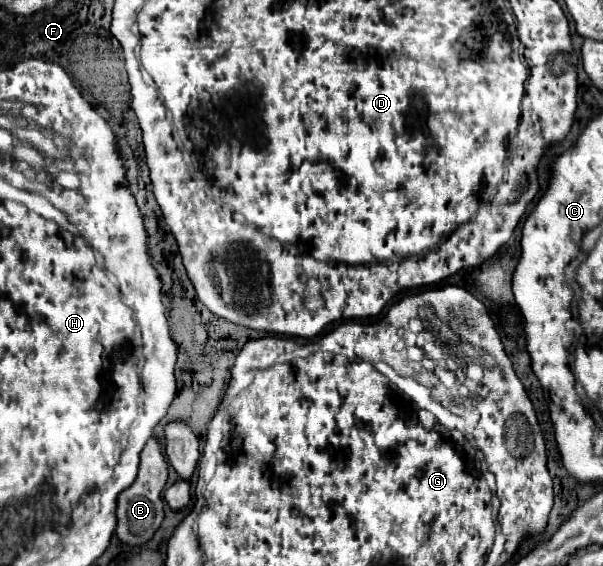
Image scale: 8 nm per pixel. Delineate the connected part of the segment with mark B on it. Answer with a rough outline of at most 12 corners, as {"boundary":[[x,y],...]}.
{"boundary":[[157,437],[117,499],[117,537],[147,543],[163,521],[167,461]]}

